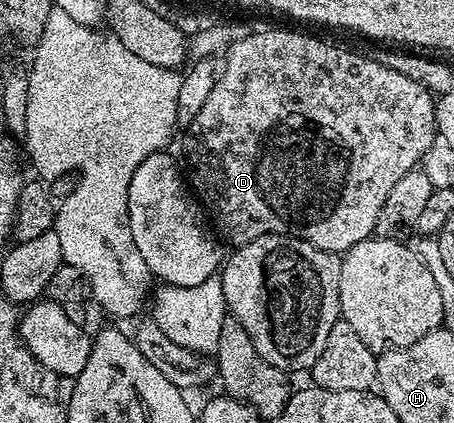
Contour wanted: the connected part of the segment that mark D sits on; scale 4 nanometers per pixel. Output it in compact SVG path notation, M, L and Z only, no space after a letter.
M267 28L264 32L253 30L245 38L233 42L225 49L221 67L215 77L213 91L205 106L197 113L197 118L186 125L187 141L183 148L187 151L185 180L196 200L199 201L214 231L231 246L248 244L262 236L295 236L298 240L317 246L322 252L342 254L349 251L357 242L372 239L377 218L381 218L381 206L393 191L393 186L405 178L405 174L416 171L421 161L437 143L435 130L436 97L423 85L399 74L397 70L383 65L378 58L362 56L347 48L338 48L327 40L318 40L307 32L294 32L291 28Z

